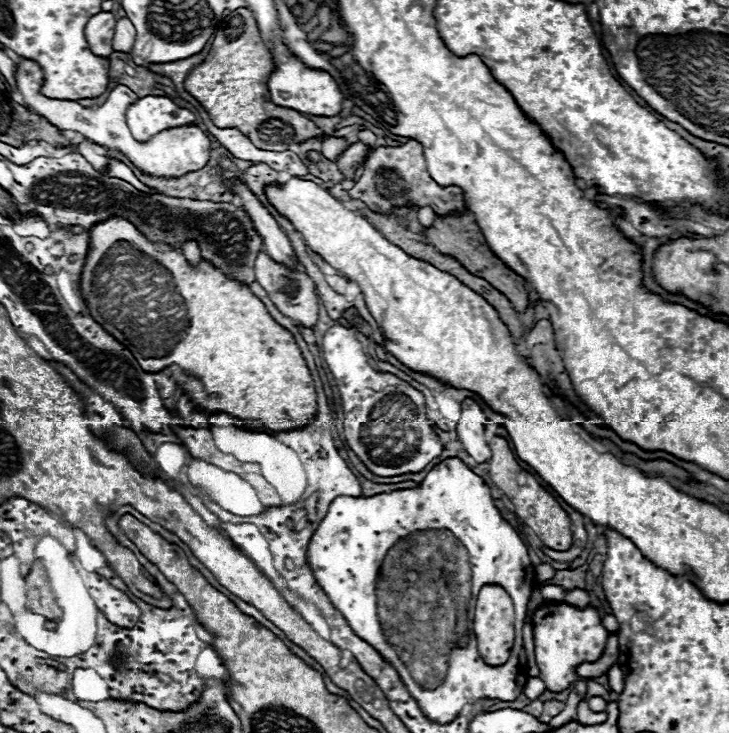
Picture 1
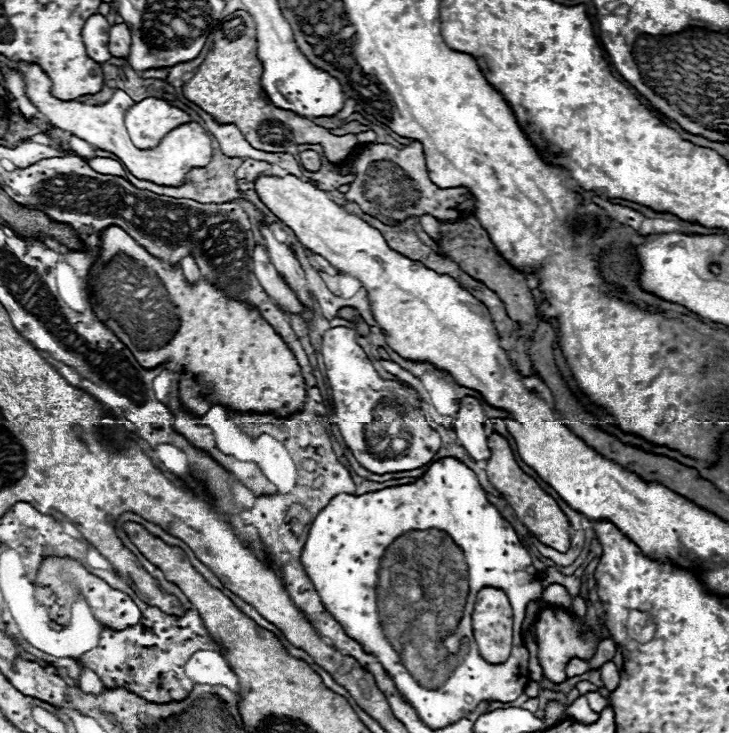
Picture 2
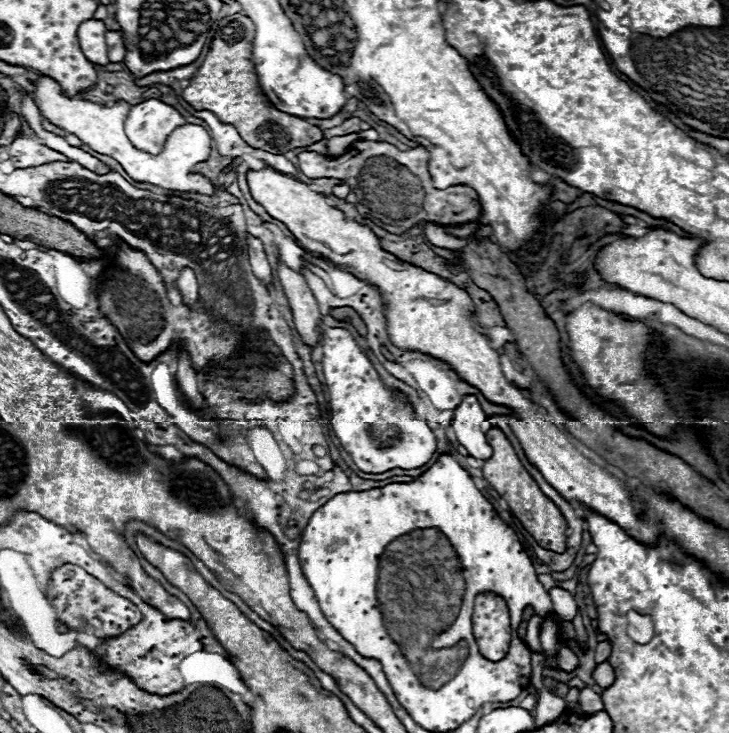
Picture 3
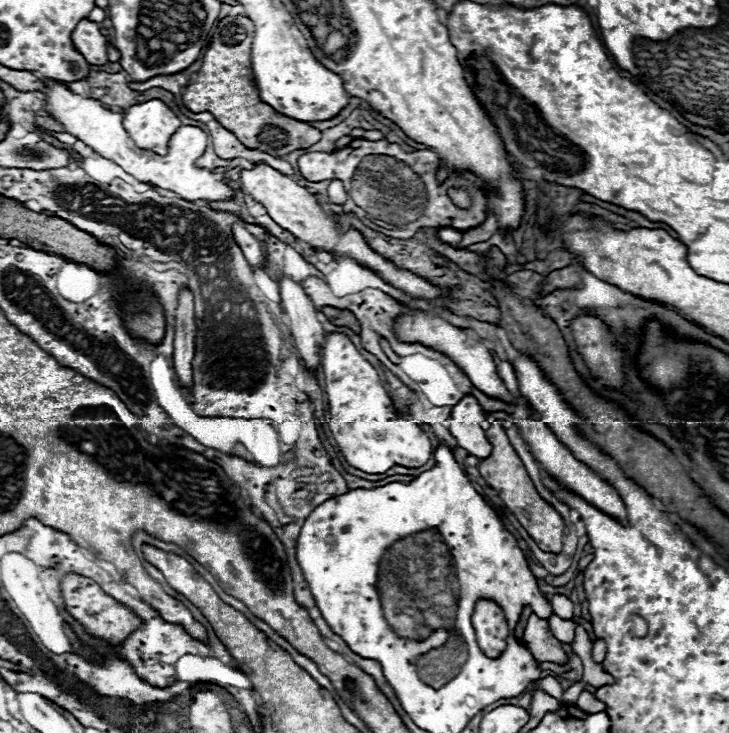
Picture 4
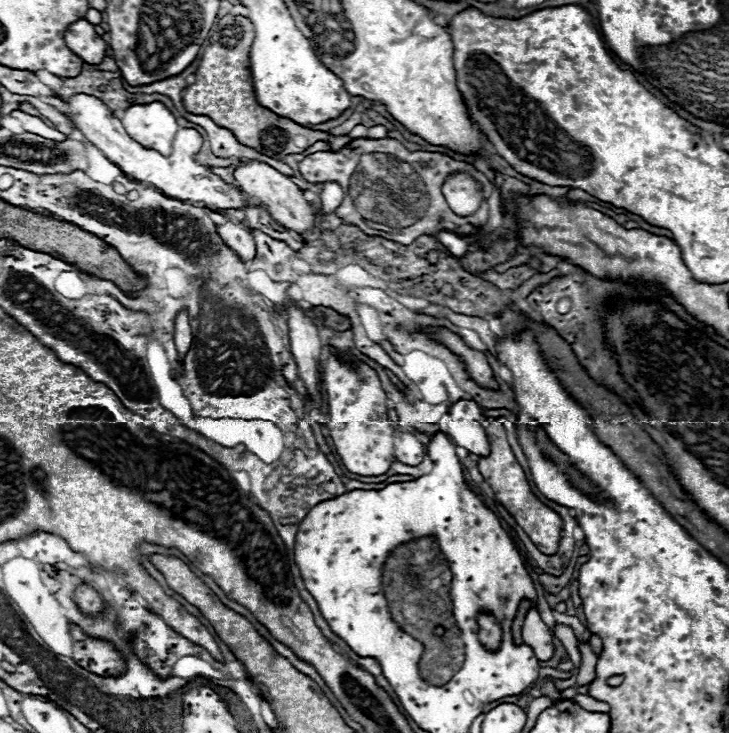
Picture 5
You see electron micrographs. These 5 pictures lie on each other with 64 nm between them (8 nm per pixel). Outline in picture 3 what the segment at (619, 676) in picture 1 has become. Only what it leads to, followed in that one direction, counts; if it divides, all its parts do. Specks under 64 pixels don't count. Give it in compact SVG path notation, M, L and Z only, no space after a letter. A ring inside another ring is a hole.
M602 662L602 664L598 664L598 668L594 670L594 680L596 680L598 686L608 688L608 686L612 686L612 682L616 680L616 674L614 674L614 670L612 670L612 666L610 666L608 662Z

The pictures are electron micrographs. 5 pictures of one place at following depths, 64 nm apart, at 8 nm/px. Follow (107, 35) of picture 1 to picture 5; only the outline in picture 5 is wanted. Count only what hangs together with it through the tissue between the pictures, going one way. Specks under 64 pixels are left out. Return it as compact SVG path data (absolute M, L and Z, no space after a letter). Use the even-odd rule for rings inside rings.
M84 18L68 28L64 40L68 48L78 54L86 64L100 64L106 56L106 42L102 40L102 36L96 34L94 24Z

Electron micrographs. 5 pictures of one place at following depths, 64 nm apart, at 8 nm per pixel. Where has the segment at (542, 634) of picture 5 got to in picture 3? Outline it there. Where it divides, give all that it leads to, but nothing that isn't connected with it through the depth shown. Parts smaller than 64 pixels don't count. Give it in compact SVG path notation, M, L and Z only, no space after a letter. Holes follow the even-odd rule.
M532 616L530 622L528 622L526 638L524 638L524 642L536 652L542 652L542 648L540 648L540 624L542 624L542 618L540 616ZM562 648L562 650L560 650L558 664L560 664L560 668L562 668L564 672L574 672L574 670L580 666L578 656L576 656L572 650L568 650L568 648Z

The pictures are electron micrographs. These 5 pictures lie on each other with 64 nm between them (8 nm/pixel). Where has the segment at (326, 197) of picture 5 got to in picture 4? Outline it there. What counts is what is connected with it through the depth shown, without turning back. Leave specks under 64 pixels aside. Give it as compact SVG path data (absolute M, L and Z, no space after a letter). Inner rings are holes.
M332 180L328 186L328 200L334 202L334 204L344 204L348 200L346 188L344 188L342 182L339 180Z

